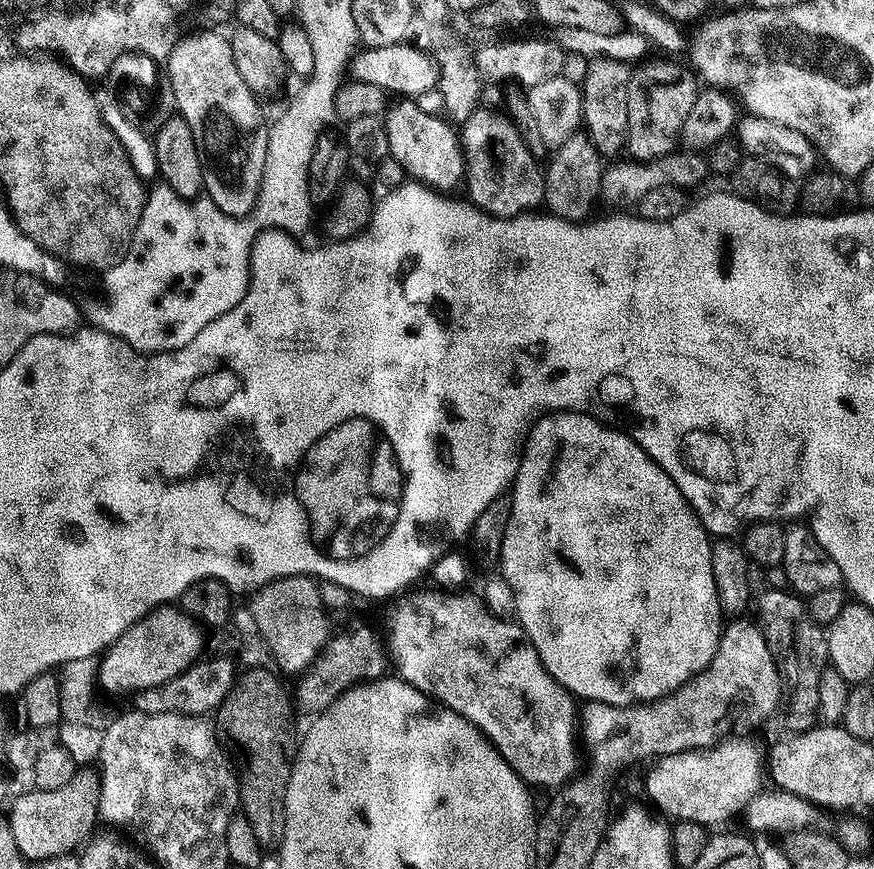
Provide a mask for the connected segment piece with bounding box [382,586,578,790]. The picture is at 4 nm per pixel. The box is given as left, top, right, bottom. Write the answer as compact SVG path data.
M431 586L432 588L413 587L411 590L405 591L403 594L397 595L395 599L387 605L388 613L384 616L384 636L383 643L386 645L387 659L396 666L394 668L395 675L406 681L410 686L414 686L418 690L422 690L427 696L433 700L447 705L448 708L465 716L472 724L478 726L481 733L486 737L492 745L495 746L502 754L502 758L506 758L506 762L511 768L518 773L524 780L525 784L540 788L559 789L568 783L577 775L576 768L576 744L578 745L578 704L571 692L568 692L548 673L546 666L542 662L542 658L538 658L538 650L534 650L534 642L530 642L530 638L519 623L513 622L511 619L503 616L496 616L492 613L483 599L479 595L471 596L465 590L445 590L440 586Z

